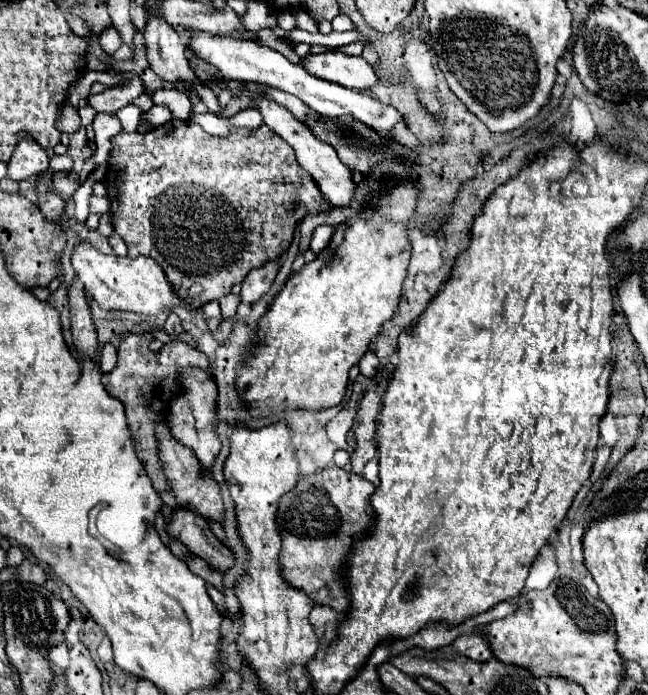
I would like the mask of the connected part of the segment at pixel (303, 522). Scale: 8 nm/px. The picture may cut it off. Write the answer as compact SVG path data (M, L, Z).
M334 466L310 476L300 476L298 486L280 500L278 526L282 534L282 574L294 588L304 590L316 604L326 604L338 612L350 608L342 564L352 546L370 532L370 526L376 524L376 514L370 506L374 490L372 482Z

